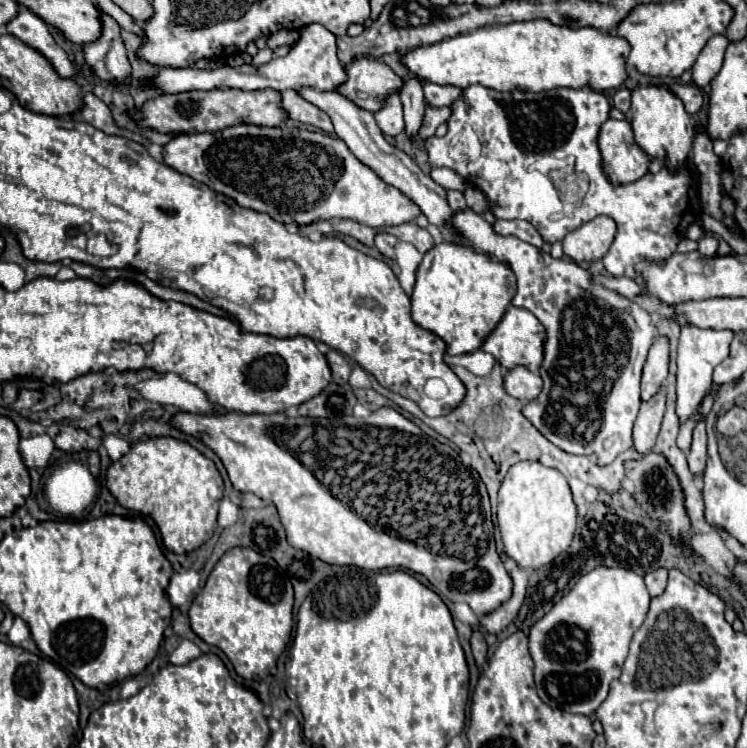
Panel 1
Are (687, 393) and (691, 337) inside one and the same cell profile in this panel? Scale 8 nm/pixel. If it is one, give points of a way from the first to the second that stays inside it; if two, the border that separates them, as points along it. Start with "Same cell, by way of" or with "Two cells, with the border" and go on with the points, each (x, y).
Same cell, by way of (687, 365)

